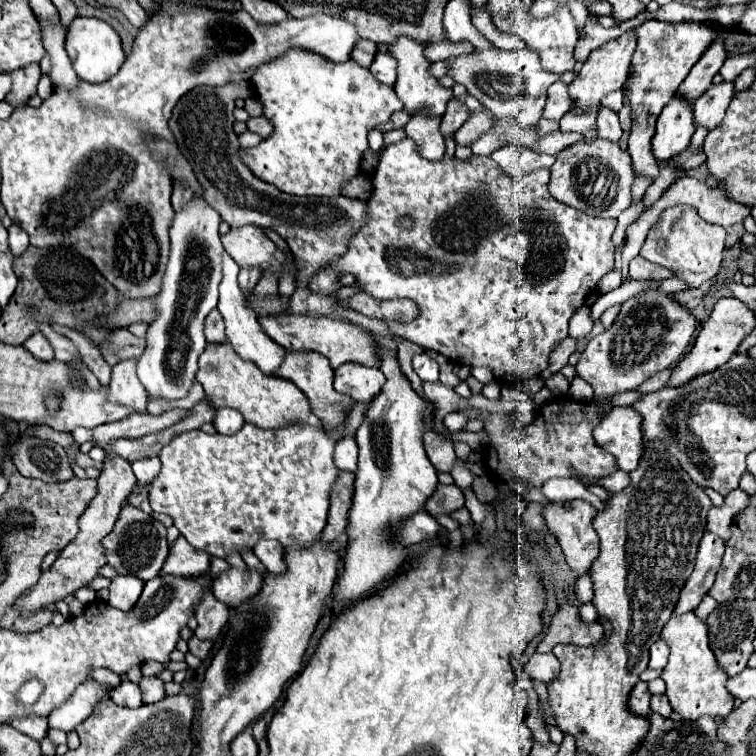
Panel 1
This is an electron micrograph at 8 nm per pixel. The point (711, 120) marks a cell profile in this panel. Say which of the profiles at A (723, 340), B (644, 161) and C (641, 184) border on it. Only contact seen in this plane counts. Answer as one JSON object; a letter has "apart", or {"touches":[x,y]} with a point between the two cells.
{"A":"apart","B":"apart","C":"apart"}

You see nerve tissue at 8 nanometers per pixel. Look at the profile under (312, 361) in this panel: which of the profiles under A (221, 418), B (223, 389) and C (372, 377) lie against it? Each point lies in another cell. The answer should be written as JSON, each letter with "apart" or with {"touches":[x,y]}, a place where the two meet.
{"A":"apart","B":{"touches":[304,395]},"C":{"touches":[339,391]}}

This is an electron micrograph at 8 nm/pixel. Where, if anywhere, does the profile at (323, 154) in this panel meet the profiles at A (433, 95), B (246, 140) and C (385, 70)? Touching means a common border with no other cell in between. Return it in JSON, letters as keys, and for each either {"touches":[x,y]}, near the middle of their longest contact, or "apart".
{"A":{"touches":[398,97]},"B":{"touches":[252,146]},"C":{"touches":[378,79]}}

